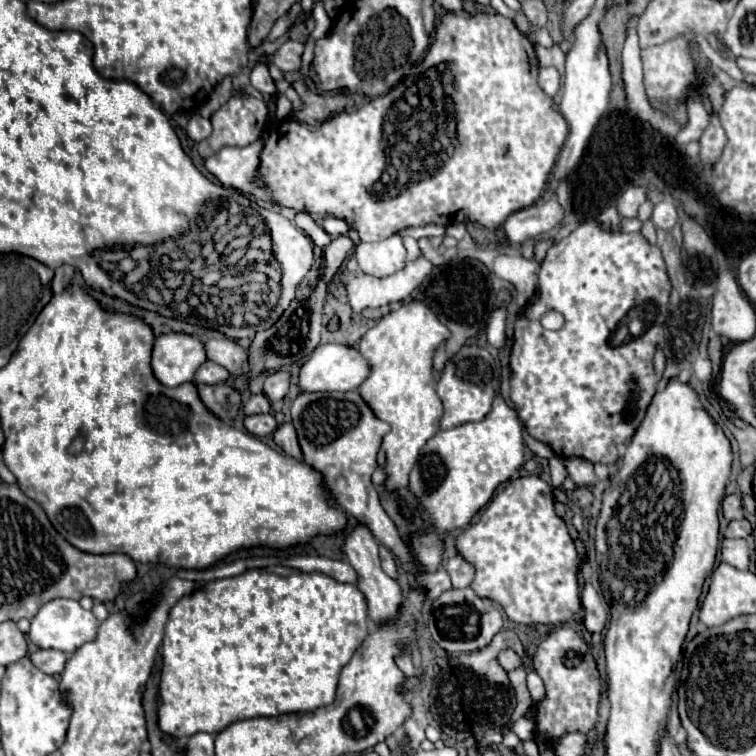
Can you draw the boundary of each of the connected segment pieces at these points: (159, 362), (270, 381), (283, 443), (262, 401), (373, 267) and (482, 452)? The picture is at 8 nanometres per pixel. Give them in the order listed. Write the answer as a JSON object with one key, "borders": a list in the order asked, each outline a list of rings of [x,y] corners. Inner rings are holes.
{"borders":[[[[170,332],[170,334],[160,334],[156,338],[152,350],[152,370],[164,386],[180,386],[184,382],[190,382],[202,362],[206,362],[206,350],[200,338],[186,332]]],[[[274,372],[264,382],[264,392],[270,398],[270,402],[278,402],[286,396],[290,388],[290,374],[288,372]]],[[[286,422],[286,424],[278,426],[278,430],[274,432],[274,442],[284,450],[284,454],[288,454],[296,460],[302,460],[302,450],[300,450],[298,436],[296,436],[296,430],[294,430],[292,422]]],[[[254,394],[254,396],[250,396],[250,400],[244,404],[244,414],[266,414],[266,412],[270,412],[270,402],[268,402],[268,398],[264,396],[264,394]]],[[[398,234],[378,242],[358,242],[354,252],[364,274],[384,278],[406,264],[406,248]]],[[[496,392],[494,402],[492,402],[492,410],[486,414],[484,420],[480,422],[472,422],[472,424],[462,424],[458,428],[452,430],[438,430],[420,450],[420,458],[414,464],[412,472],[410,472],[410,490],[416,494],[416,498],[420,500],[420,504],[424,506],[424,510],[430,514],[430,524],[432,528],[422,534],[420,538],[412,538],[412,548],[416,554],[416,560],[420,562],[420,566],[424,570],[438,570],[440,568],[440,554],[442,554],[442,540],[438,538],[442,532],[452,530],[452,528],[462,528],[466,526],[472,516],[484,506],[488,504],[488,500],[492,498],[494,490],[512,478],[512,474],[524,464],[524,440],[522,440],[522,422],[518,418],[518,412],[514,408],[510,408],[502,394]]]]}

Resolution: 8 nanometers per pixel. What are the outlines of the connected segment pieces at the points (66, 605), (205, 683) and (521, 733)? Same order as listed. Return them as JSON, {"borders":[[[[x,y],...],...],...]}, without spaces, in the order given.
{"borders":[[[[56,598],[44,604],[38,614],[32,618],[32,628],[28,632],[28,638],[38,646],[38,648],[50,648],[50,650],[60,650],[66,654],[74,654],[82,644],[92,642],[98,632],[98,620],[90,610],[84,610],[76,600],[68,598]]],[[[266,566],[266,568],[254,568],[246,570],[240,576],[222,578],[214,582],[206,582],[200,588],[196,588],[192,594],[182,596],[176,606],[170,610],[166,632],[164,632],[164,674],[160,680],[160,698],[162,706],[158,710],[158,724],[160,730],[174,736],[174,738],[190,738],[198,732],[218,734],[228,724],[236,720],[246,718],[258,718],[258,716],[280,716],[290,712],[312,712],[316,708],[328,706],[334,702],[336,696],[336,684],[340,670],[348,664],[352,654],[358,650],[358,646],[368,636],[368,612],[366,612],[366,598],[354,584],[342,584],[322,572],[302,572],[288,566]]],[[[526,718],[517,720],[513,724],[511,731],[513,731],[521,741],[535,739],[535,724]]]]}

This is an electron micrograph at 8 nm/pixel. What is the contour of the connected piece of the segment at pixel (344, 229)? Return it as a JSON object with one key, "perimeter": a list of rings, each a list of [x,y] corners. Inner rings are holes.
{"perimeter":[[[328,216],[324,218],[324,230],[330,234],[330,236],[340,236],[340,234],[348,234],[348,226],[344,220],[338,220],[334,216]]]}

